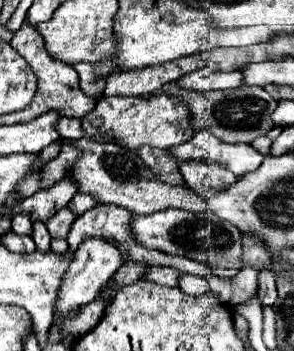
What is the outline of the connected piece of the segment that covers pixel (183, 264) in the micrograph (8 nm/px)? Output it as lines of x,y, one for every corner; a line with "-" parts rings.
96,204
94,208
90,208
88,212
80,214
78,220
72,224
70,232
68,232
68,250
76,250
86,238
104,238
108,242
116,242
114,246
118,246
118,250
124,254
124,260
126,262
136,262
136,264
142,264
142,266
170,266
170,268
176,268
178,272
186,272
186,274
196,274
196,276
206,276
210,274
210,268
208,264
185,258
183,256
170,256
170,254
158,254
158,250
146,250
138,244
134,244
134,238
130,234
130,228
128,228
128,222
130,222
130,212
128,210
122,210
122,206
112,206
112,204

